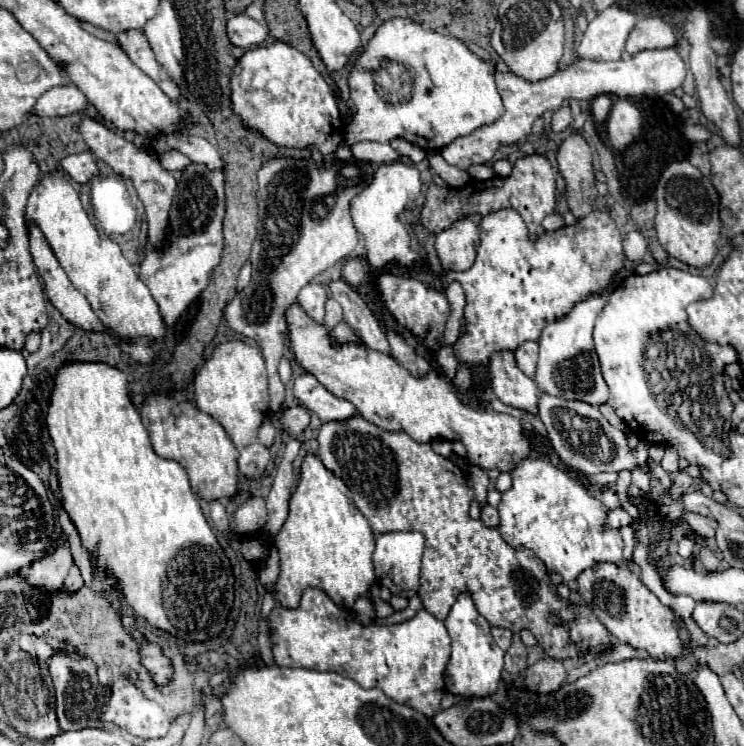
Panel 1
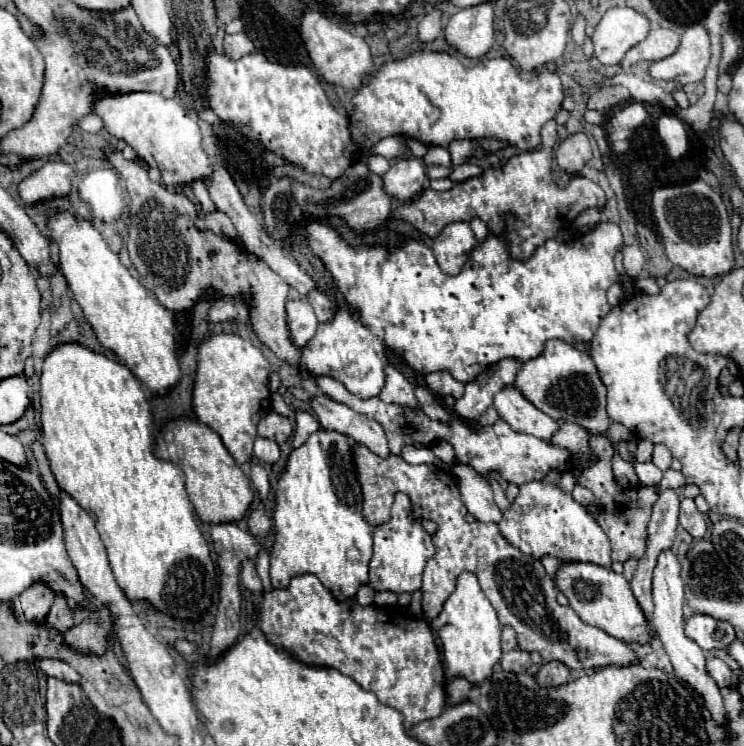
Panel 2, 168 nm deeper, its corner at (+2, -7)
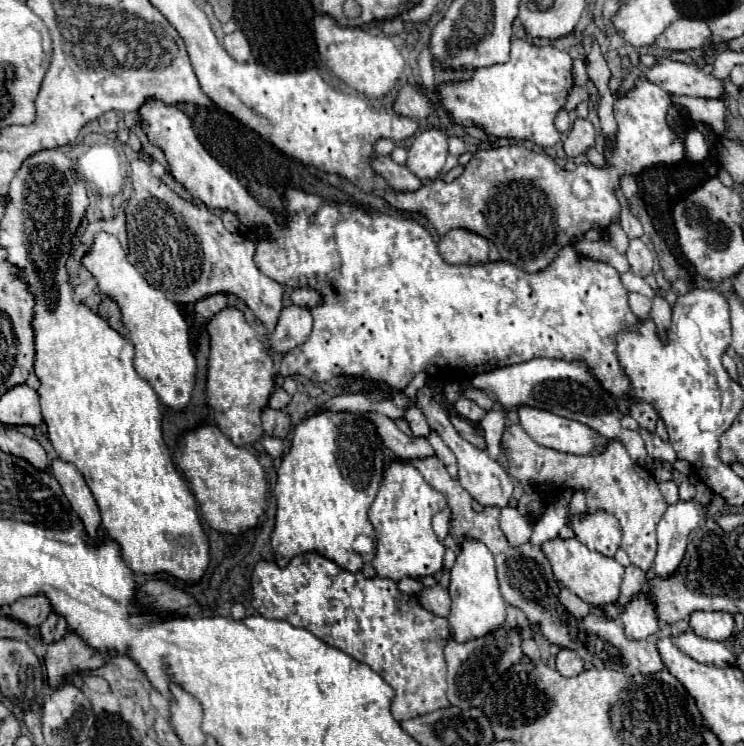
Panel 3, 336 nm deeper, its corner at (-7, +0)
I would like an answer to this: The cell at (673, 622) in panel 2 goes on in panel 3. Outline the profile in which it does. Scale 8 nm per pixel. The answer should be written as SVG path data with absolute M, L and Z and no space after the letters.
M678 500L676 504L668 504L664 516L658 522L658 554L654 558L654 572L658 576L670 576L678 568L686 552L688 534L698 526L698 520L700 520L700 512L694 500Z

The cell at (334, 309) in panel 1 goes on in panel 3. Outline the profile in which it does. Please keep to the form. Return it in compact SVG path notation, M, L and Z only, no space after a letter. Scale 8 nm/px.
M298 288L298 290L292 290L290 302L296 304L296 306L314 308L316 304L320 304L320 294L316 290L312 290L312 288Z

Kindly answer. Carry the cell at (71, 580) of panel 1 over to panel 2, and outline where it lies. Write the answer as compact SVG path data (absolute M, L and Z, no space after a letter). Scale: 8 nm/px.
M59 593L55 597L55 603L53 603L51 611L47 613L45 621L51 623L51 627L59 627L59 631L67 631L75 623L73 617L75 617L75 611L67 605L67 597L63 593Z

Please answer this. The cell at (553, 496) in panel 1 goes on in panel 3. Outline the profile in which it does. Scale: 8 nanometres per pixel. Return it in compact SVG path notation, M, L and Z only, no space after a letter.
M594 512L584 516L584 520L576 520L576 538L590 550L614 556L622 540L622 528L612 514Z

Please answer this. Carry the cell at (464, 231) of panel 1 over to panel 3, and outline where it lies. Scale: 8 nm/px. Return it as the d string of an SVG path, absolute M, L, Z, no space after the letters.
M450 230L438 242L440 256L454 266L460 264L486 264L488 262L488 240L468 232L468 230Z

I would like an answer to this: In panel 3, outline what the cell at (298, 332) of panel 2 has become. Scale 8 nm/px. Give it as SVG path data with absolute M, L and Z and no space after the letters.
M294 304L286 306L278 318L274 332L268 336L270 352L284 354L308 340L312 332L312 314L308 308L296 308Z

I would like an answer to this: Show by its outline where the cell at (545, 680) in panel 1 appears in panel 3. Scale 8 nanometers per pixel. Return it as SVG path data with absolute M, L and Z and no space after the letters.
M562 648L556 656L556 670L562 676L578 676L584 670L584 660L574 650Z

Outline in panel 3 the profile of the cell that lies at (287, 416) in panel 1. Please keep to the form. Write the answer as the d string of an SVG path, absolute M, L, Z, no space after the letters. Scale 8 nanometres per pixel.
M264 408L262 410L262 428L264 428L266 436L286 438L290 432L290 416L284 414L282 410Z

